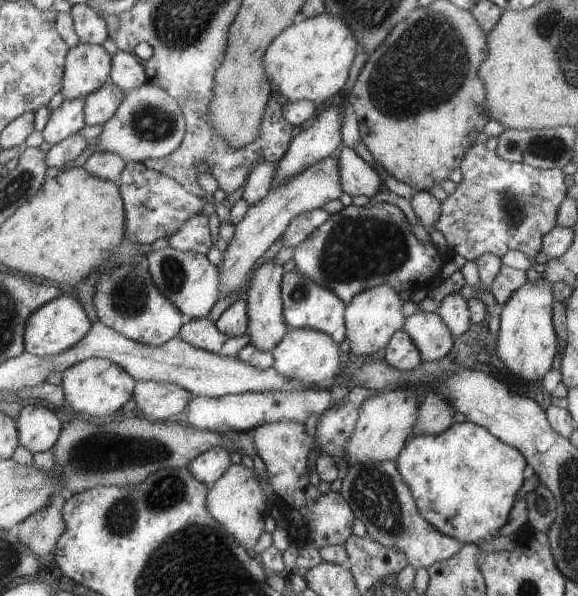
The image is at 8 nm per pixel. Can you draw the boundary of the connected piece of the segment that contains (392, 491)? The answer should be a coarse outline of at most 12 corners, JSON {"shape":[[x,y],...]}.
{"shape":[[394,460],[347,465],[340,494],[416,570],[465,546],[420,513]]}

